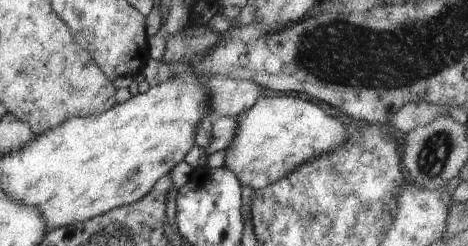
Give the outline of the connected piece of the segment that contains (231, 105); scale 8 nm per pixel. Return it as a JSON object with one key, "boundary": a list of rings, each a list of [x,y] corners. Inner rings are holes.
{"boundary":[[[216,74],[204,80],[210,94],[210,110],[213,118],[222,116],[238,117],[246,112],[262,97],[262,86],[248,80],[233,80],[228,76]]]}

